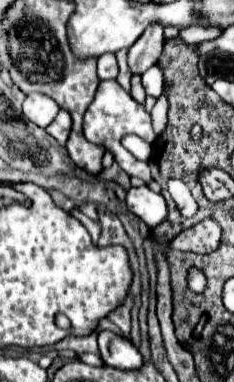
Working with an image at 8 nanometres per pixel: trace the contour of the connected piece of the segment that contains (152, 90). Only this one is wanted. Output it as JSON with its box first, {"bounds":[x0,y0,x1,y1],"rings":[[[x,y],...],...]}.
{"bounds":[143,65,163,97],"rings":[[[153,65],[151,69],[147,69],[143,75],[143,87],[149,95],[159,97],[163,91],[163,69],[159,65]]]}

